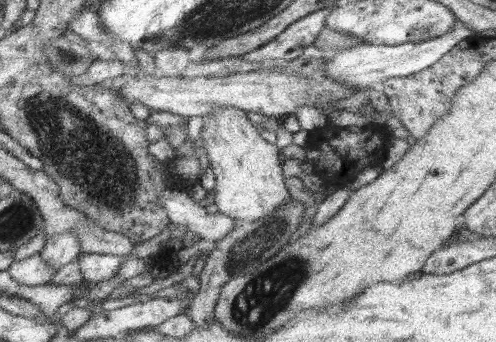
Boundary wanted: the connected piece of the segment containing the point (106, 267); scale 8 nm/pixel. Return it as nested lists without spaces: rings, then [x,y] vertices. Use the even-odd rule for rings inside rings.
[[[82,252],[77,257],[77,261],[83,280],[95,283],[109,279],[113,274],[116,274],[124,258],[110,254]]]

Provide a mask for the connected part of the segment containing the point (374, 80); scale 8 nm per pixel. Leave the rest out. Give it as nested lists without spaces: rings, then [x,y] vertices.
[[[458,21],[446,34],[419,43],[405,42],[399,45],[371,45],[362,43],[352,48],[335,50],[337,53],[325,58],[327,75],[351,87],[366,90],[370,87],[381,87],[386,79],[407,77],[436,64],[448,51],[452,50],[460,41],[477,34],[465,22]]]

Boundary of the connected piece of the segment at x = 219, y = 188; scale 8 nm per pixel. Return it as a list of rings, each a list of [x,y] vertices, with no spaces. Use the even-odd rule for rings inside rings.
[[[218,107],[202,118],[206,127],[198,146],[206,150],[215,174],[214,204],[218,206],[218,212],[233,219],[260,220],[287,204],[291,194],[282,175],[282,154],[275,144],[268,143],[258,133],[258,125],[252,124],[247,113],[236,108]]]

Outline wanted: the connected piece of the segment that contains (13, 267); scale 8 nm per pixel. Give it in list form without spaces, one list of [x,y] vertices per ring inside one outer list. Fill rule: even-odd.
[[[41,252],[24,260],[14,261],[7,269],[8,274],[24,286],[44,285],[51,282],[51,278],[58,270],[52,268],[43,258]]]

